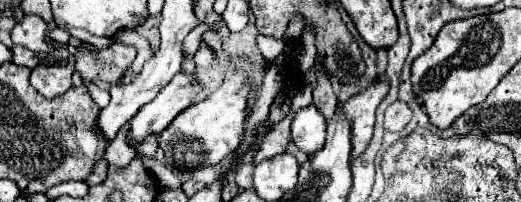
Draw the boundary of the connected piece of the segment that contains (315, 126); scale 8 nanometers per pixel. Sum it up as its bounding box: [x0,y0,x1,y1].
[292,105,326,155]

